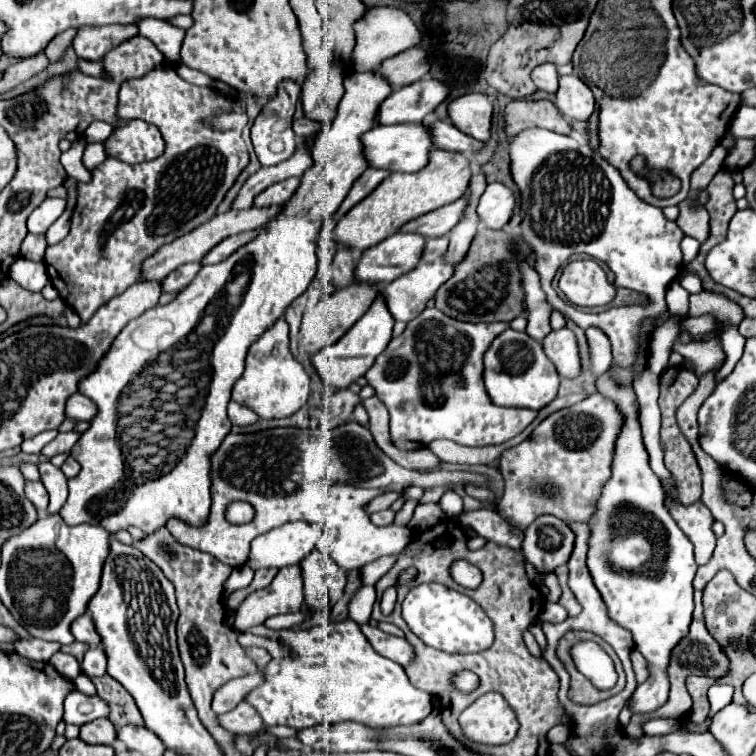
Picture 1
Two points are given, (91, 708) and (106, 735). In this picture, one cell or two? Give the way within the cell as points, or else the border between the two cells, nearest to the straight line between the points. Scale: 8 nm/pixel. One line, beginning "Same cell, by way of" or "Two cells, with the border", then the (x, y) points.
Two cells, with the border (80, 727), (83, 724), (87, 724), (87, 722), (92, 722), (93, 720), (96, 720), (97, 718), (108, 717)

